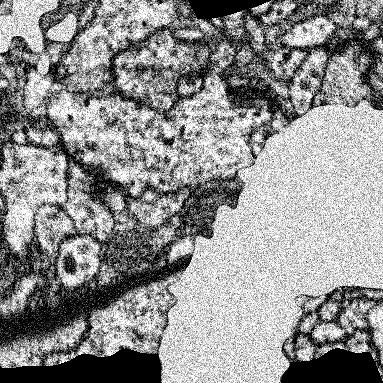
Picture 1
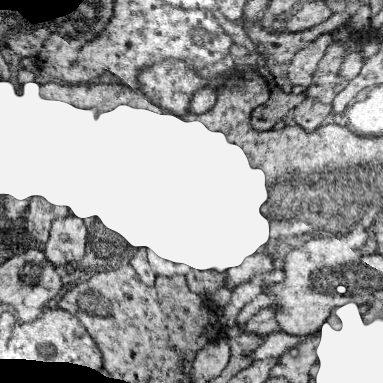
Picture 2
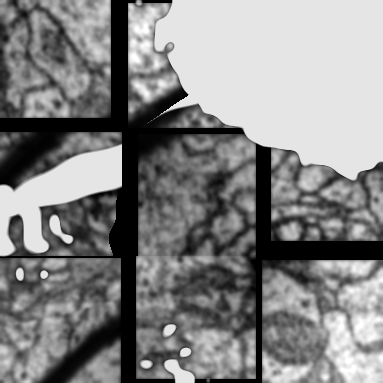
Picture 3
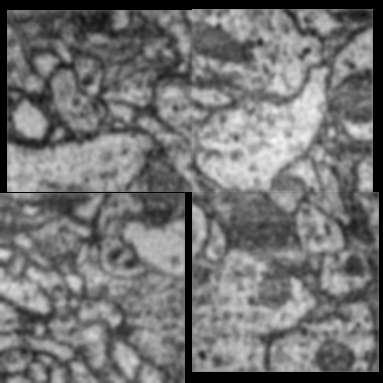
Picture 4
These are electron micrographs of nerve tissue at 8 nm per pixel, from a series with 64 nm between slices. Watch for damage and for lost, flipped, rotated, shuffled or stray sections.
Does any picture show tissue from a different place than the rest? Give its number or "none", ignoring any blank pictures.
none

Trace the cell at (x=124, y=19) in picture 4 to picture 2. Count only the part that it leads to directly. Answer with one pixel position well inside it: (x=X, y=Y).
(x=277, y=5)

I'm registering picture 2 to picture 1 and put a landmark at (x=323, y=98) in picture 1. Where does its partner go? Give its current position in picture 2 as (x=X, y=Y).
(x=321, y=66)

